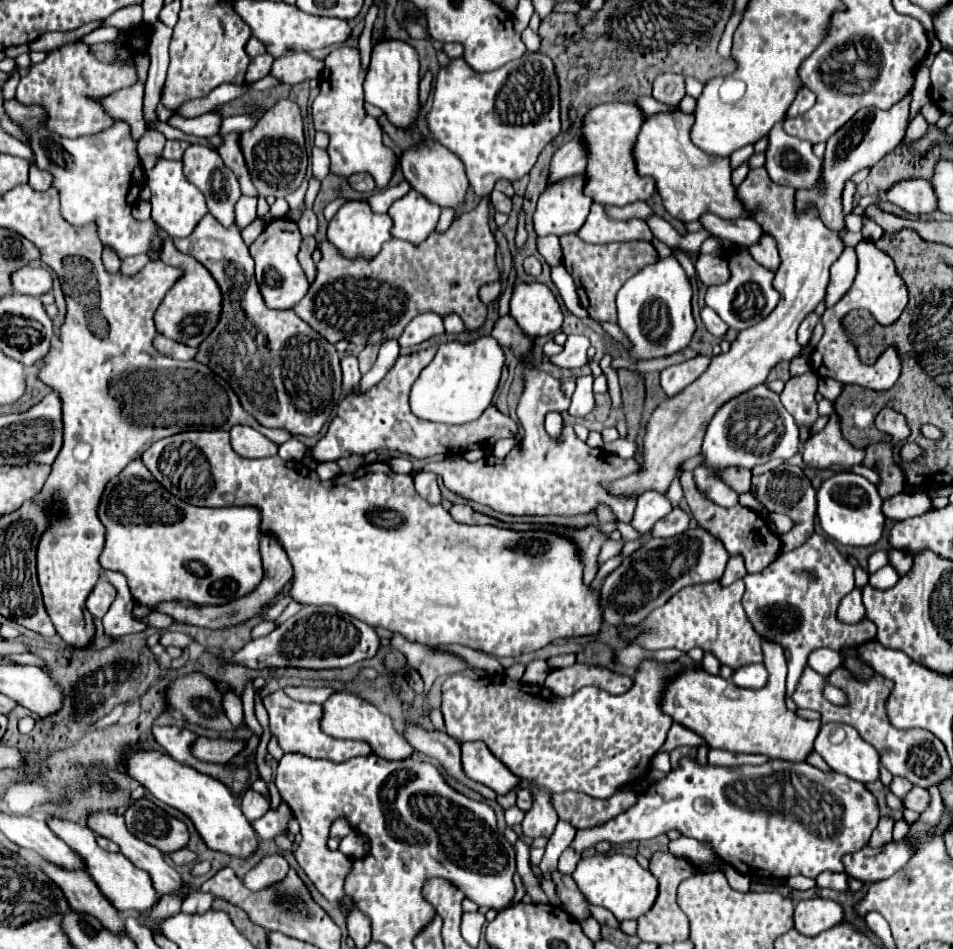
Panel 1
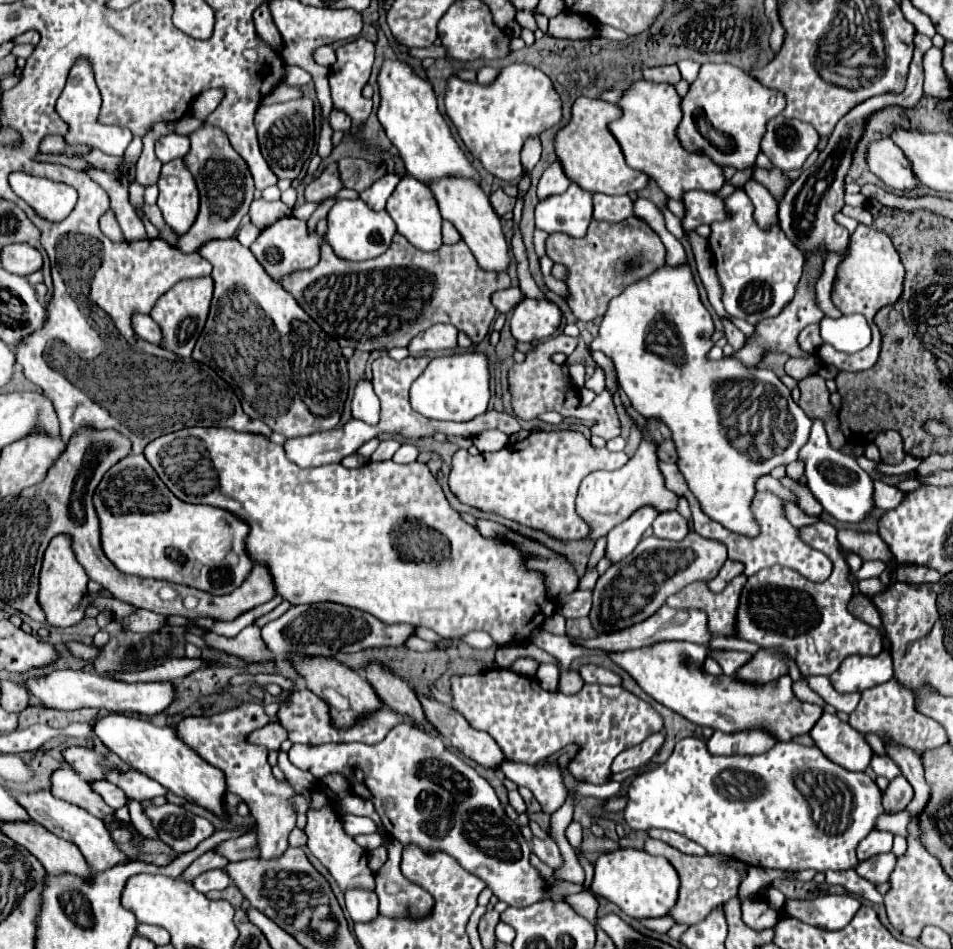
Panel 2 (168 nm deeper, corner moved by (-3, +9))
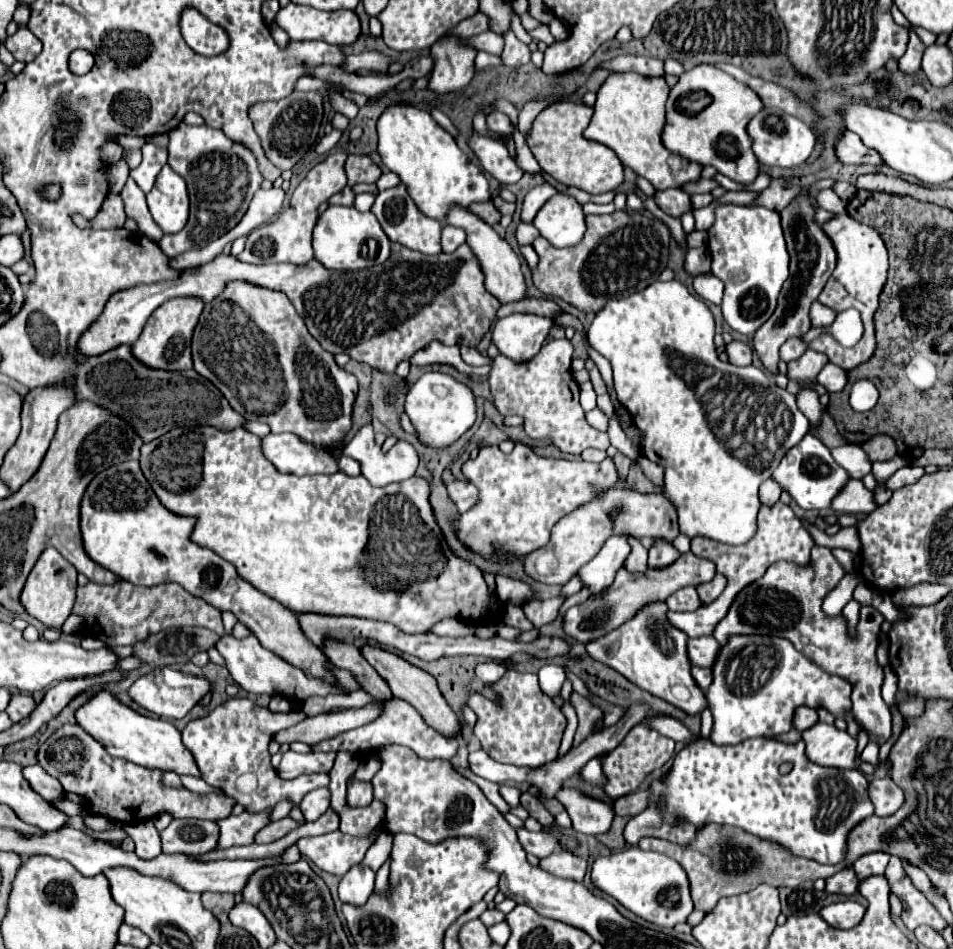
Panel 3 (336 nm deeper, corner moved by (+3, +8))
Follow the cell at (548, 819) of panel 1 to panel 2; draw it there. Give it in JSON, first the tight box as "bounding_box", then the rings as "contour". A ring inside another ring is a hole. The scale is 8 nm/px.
{"bounding_box":[499,760,567,814],"contour":[[[505,760],[499,770],[503,772],[503,776],[513,780],[515,784],[529,788],[545,814],[553,814],[567,800],[567,790],[563,786],[557,764],[521,766],[517,762]]]}

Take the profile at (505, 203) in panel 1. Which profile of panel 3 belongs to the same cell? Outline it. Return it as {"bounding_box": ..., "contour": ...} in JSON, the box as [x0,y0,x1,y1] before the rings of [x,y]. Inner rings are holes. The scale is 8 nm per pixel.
{"bounding_box":[469,203,501,225],"contour":[[[473,203],[471,207],[469,207],[469,211],[473,213],[473,215],[477,215],[481,221],[485,221],[487,225],[497,225],[499,223],[499,219],[501,219],[501,213],[495,209],[495,205],[493,203]]]}

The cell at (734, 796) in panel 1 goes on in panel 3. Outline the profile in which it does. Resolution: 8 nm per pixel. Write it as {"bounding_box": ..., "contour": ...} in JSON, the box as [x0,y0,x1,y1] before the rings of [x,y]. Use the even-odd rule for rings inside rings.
{"bounding_box":[651,739,873,865],"contour":[[[709,739],[697,741],[683,747],[667,773],[665,781],[653,781],[651,805],[659,803],[665,795],[665,819],[675,821],[677,817],[689,819],[695,827],[705,823],[721,823],[741,827],[757,837],[777,841],[787,847],[793,855],[815,859],[825,865],[837,865],[843,861],[847,849],[847,833],[865,817],[873,813],[871,801],[867,797],[867,779],[859,769],[831,769],[811,763],[805,757],[805,743],[783,743],[775,739],[745,739],[737,745],[715,745]],[[793,763],[791,773],[781,775],[779,765]]]}

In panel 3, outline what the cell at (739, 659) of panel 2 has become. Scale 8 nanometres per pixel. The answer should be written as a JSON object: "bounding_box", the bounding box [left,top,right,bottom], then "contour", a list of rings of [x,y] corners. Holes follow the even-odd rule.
{"bounding_box":[687,635,719,667],"contour":[[[711,635],[687,639],[687,657],[691,665],[711,667],[711,663],[715,661],[715,651],[719,651],[719,643]]]}

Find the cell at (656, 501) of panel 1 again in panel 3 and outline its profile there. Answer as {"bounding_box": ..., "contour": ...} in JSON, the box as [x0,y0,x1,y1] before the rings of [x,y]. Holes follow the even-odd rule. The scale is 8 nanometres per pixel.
{"bounding_box":[579,535,631,597],"contour":[[[611,535],[601,547],[601,551],[579,569],[579,579],[583,587],[589,589],[591,597],[611,587],[615,573],[621,569],[629,551],[631,549],[627,543],[627,535]]]}

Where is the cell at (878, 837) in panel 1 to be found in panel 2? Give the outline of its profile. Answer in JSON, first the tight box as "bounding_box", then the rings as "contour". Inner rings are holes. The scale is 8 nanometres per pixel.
{"bounding_box":[857,830,893,860],"contour":[[[871,830],[857,846],[857,858],[865,860],[871,858],[873,854],[881,854],[881,852],[889,852],[893,844],[893,834],[887,830]]]}

